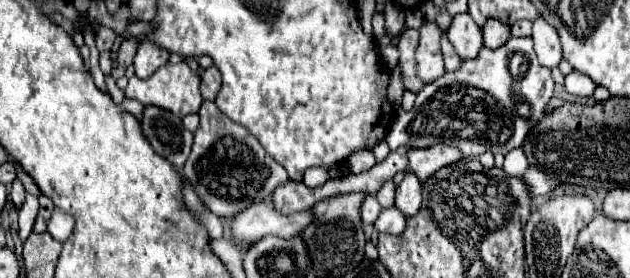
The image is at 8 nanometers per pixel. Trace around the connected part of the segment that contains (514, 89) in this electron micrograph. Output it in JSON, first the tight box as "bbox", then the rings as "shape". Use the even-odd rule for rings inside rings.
{"bbox":[385,36,553,158],"shape":[[[531,36],[509,38],[501,48],[483,48],[477,58],[463,60],[459,70],[445,72],[441,78],[425,84],[409,112],[401,108],[395,112],[385,140],[391,150],[399,146],[429,148],[445,144],[457,146],[469,158],[477,158],[487,150],[507,154],[523,144],[527,132],[543,116],[543,108],[553,96],[553,84],[551,70],[537,62]],[[517,102],[529,106],[527,118],[519,116]]]}

